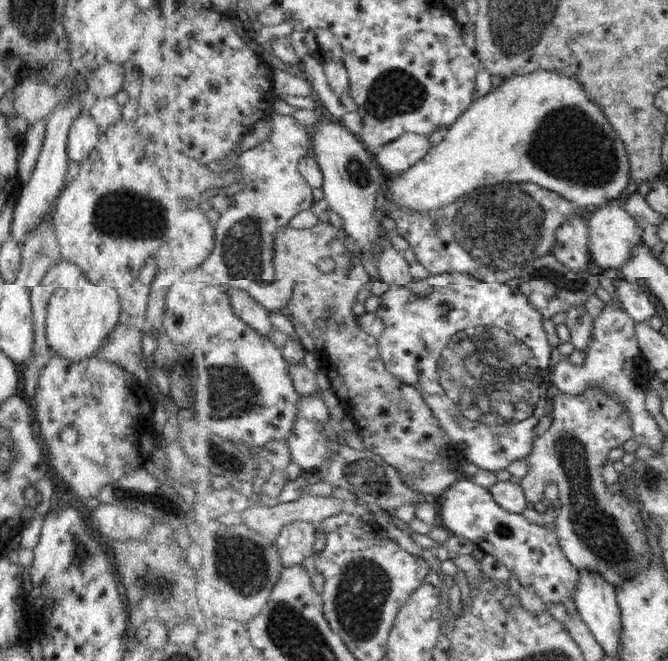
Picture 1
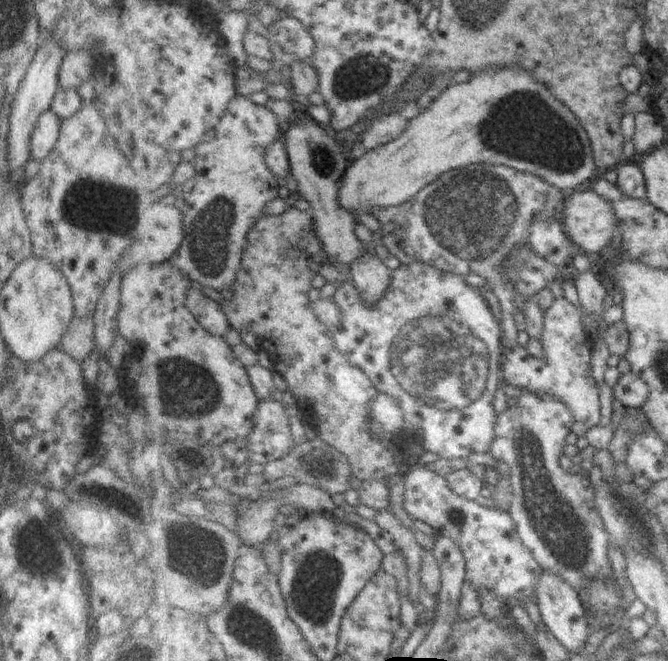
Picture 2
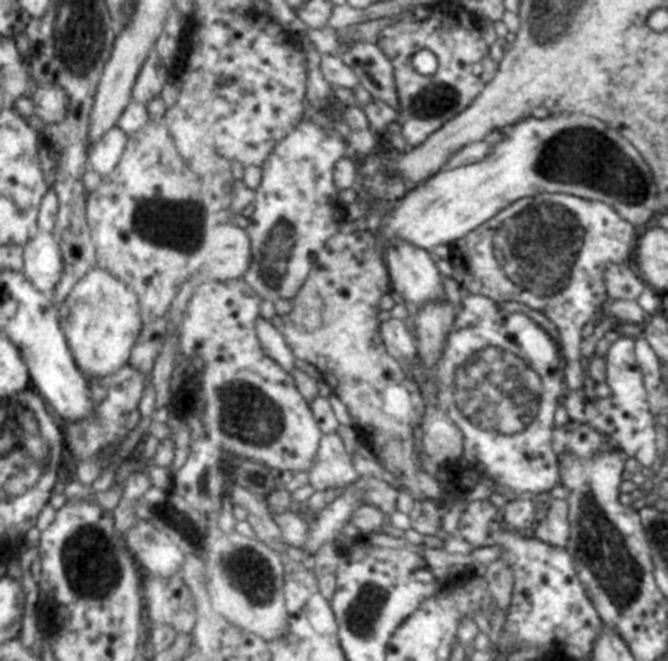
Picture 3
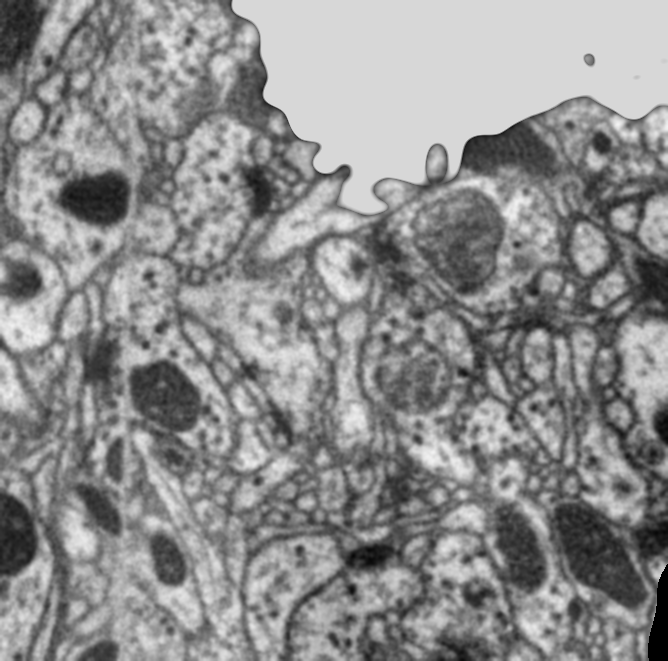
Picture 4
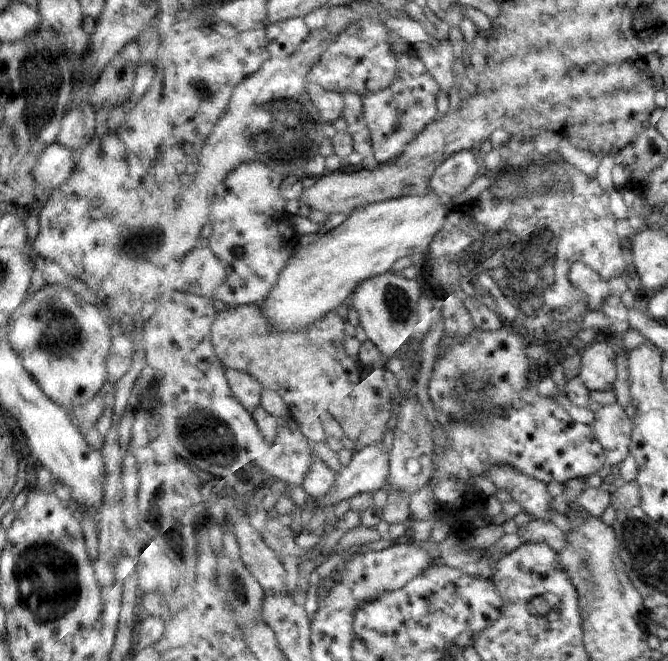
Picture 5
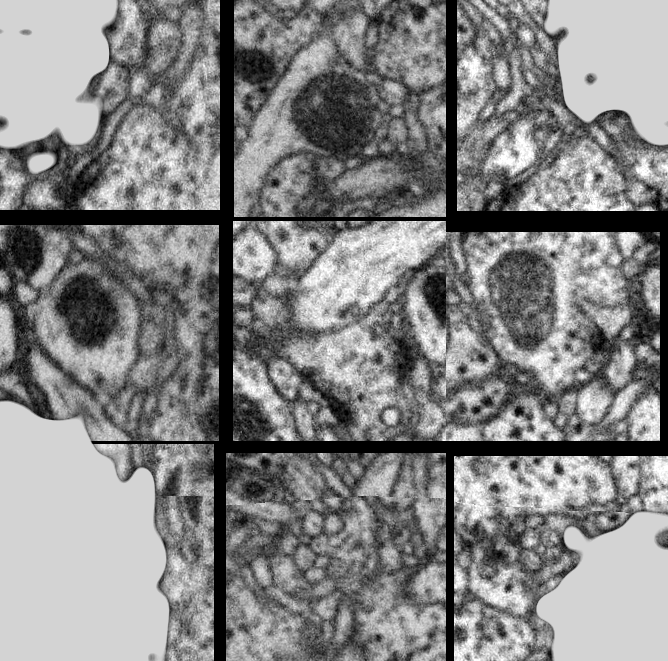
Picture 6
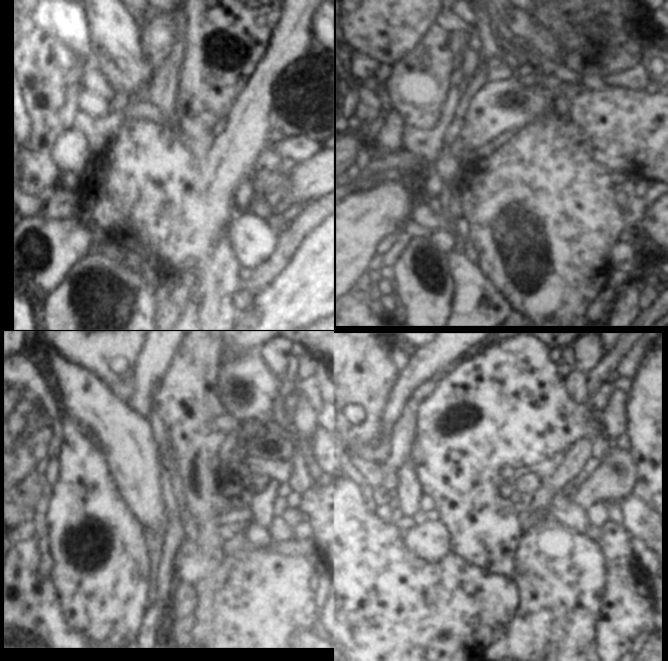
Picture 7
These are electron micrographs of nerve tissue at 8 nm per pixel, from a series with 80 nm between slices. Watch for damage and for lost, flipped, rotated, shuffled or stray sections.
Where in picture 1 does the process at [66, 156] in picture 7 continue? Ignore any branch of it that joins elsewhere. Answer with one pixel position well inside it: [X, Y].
[83, 137]

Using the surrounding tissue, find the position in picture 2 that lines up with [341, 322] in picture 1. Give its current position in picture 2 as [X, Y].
[291, 311]

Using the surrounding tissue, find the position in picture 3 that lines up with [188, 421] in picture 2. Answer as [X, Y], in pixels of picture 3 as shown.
[245, 439]

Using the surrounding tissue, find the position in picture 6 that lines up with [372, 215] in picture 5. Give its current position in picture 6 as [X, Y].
[421, 201]

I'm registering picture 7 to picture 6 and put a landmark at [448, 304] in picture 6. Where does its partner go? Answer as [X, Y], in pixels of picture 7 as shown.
[449, 254]

